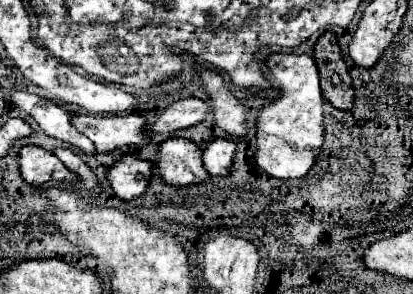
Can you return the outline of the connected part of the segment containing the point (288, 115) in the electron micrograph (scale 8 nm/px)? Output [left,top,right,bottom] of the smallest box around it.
[256,53,322,179]

